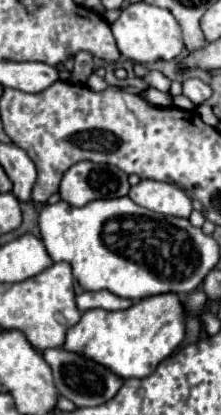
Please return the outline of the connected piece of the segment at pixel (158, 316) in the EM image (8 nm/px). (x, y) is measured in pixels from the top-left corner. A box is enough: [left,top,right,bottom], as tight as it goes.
[63,293,185,379]

